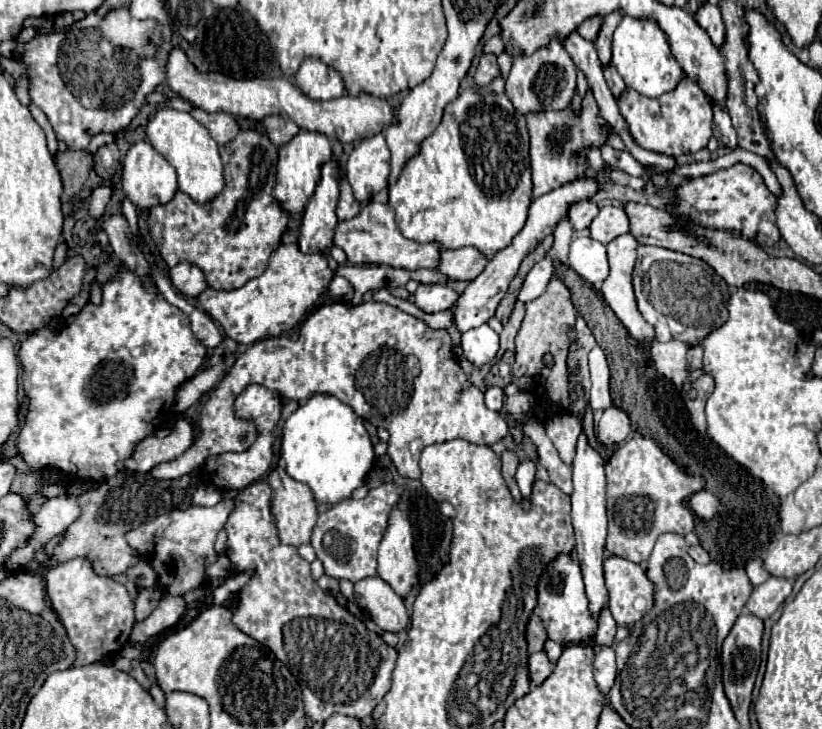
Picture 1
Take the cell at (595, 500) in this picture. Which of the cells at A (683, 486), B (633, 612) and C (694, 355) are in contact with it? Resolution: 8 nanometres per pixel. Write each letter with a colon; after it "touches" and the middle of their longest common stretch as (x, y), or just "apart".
A: touches (606, 504)
B: touches (605, 583)
C: apart

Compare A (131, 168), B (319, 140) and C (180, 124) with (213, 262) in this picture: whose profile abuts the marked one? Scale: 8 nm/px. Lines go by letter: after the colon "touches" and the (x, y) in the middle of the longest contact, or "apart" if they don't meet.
A: touches (163, 203)
B: touches (273, 188)
C: touches (221, 189)

